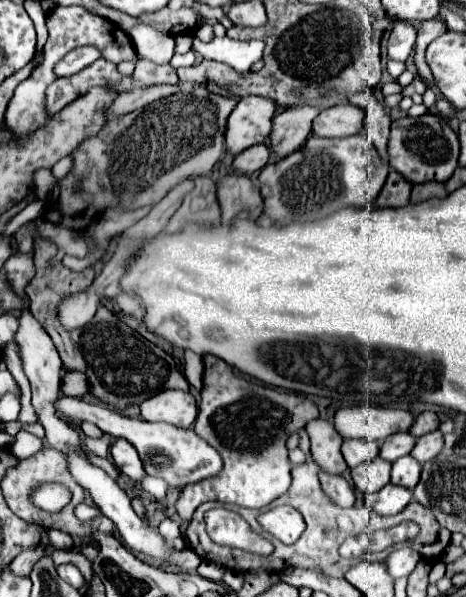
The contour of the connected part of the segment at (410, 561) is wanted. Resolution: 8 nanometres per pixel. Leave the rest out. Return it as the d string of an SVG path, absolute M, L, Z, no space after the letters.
M402 547L402 549L396 549L392 551L386 559L384 559L384 565L388 569L388 575L392 579L398 579L398 577L406 577L414 571L416 563L422 559L422 555L410 547Z

